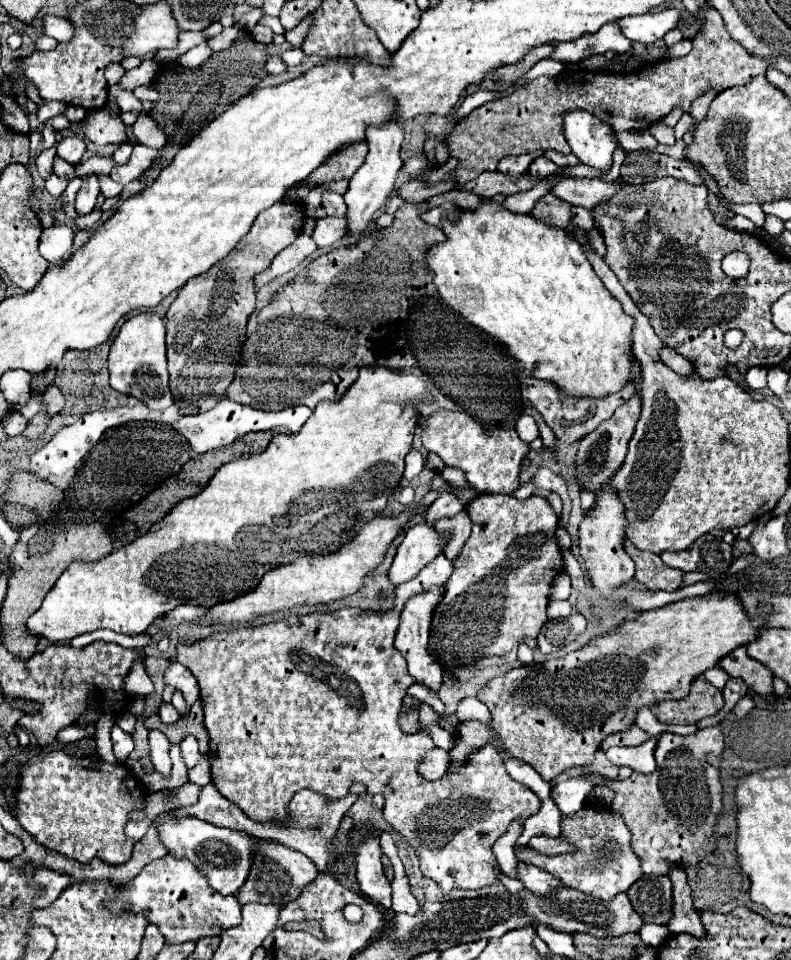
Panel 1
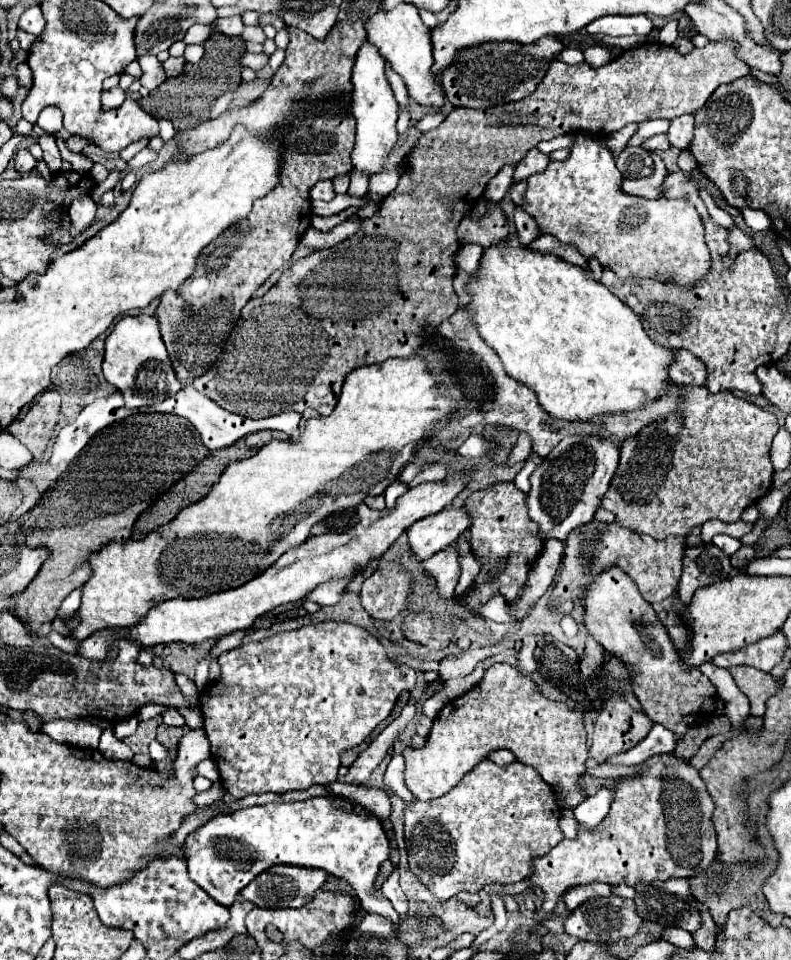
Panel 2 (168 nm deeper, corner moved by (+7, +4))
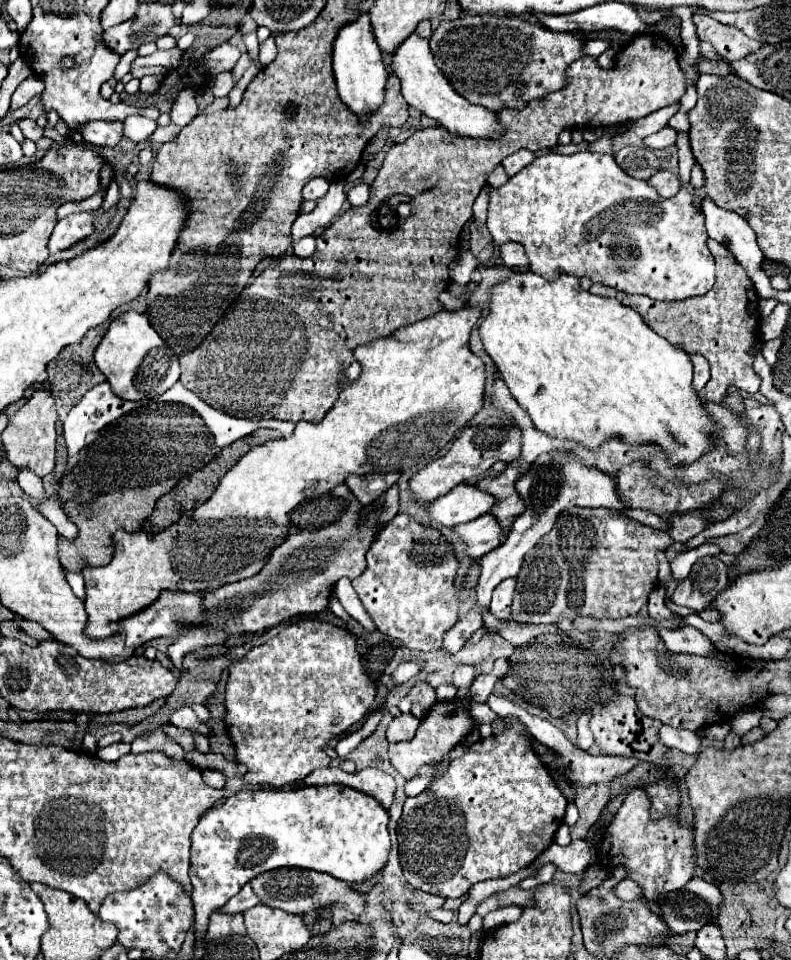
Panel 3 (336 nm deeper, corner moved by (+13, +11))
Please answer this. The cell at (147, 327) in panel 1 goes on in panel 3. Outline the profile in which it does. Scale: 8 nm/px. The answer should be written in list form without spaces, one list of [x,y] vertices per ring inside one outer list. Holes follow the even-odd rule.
[[[126,311],[110,323],[106,335],[102,337],[100,345],[96,347],[94,361],[96,361],[98,369],[106,375],[108,383],[112,385],[112,391],[120,399],[128,399],[128,401],[152,399],[156,395],[162,395],[180,377],[178,357],[160,339],[160,335],[152,329],[148,317],[144,313],[136,313],[136,311]]]

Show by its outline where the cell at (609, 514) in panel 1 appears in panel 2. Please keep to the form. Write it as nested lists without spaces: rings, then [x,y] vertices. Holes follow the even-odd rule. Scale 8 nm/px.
[[[612,566],[594,576],[586,588],[584,624],[606,652],[622,656],[622,660],[634,668],[634,694],[648,718],[684,736],[688,730],[684,724],[684,714],[700,714],[702,700],[706,696],[714,696],[716,690],[698,668],[690,670],[678,664],[678,656],[674,656],[674,644],[664,624],[658,620],[654,608],[640,596],[636,584],[624,570]]]

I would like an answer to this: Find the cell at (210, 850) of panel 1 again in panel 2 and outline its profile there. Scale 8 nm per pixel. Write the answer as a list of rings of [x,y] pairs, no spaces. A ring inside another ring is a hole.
[[[314,798],[304,802],[272,802],[214,816],[188,834],[184,848],[190,878],[220,904],[232,906],[236,894],[254,880],[258,872],[264,872],[264,868],[272,864],[294,864],[322,868],[328,874],[348,880],[366,912],[398,920],[398,912],[390,900],[374,886],[380,864],[390,854],[382,822],[350,800]]]

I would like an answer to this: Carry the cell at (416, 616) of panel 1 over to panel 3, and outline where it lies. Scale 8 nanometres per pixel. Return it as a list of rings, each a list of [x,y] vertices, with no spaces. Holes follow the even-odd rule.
[[[482,515],[468,523],[456,525],[456,533],[466,541],[468,553],[474,559],[484,557],[504,541],[504,529],[492,515]]]

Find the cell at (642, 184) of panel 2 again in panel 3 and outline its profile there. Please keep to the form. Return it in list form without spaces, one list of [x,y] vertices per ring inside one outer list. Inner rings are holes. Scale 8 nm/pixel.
[[[662,169],[660,173],[656,173],[656,177],[652,177],[652,181],[648,181],[662,197],[674,197],[680,191],[680,179],[678,175]]]

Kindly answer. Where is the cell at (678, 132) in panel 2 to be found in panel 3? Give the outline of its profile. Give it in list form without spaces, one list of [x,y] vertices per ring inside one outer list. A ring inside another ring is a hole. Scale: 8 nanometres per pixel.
[[[676,113],[676,115],[668,121],[668,125],[670,125],[672,129],[676,129],[676,131],[688,131],[688,129],[690,129],[688,115],[686,115],[686,113]]]

